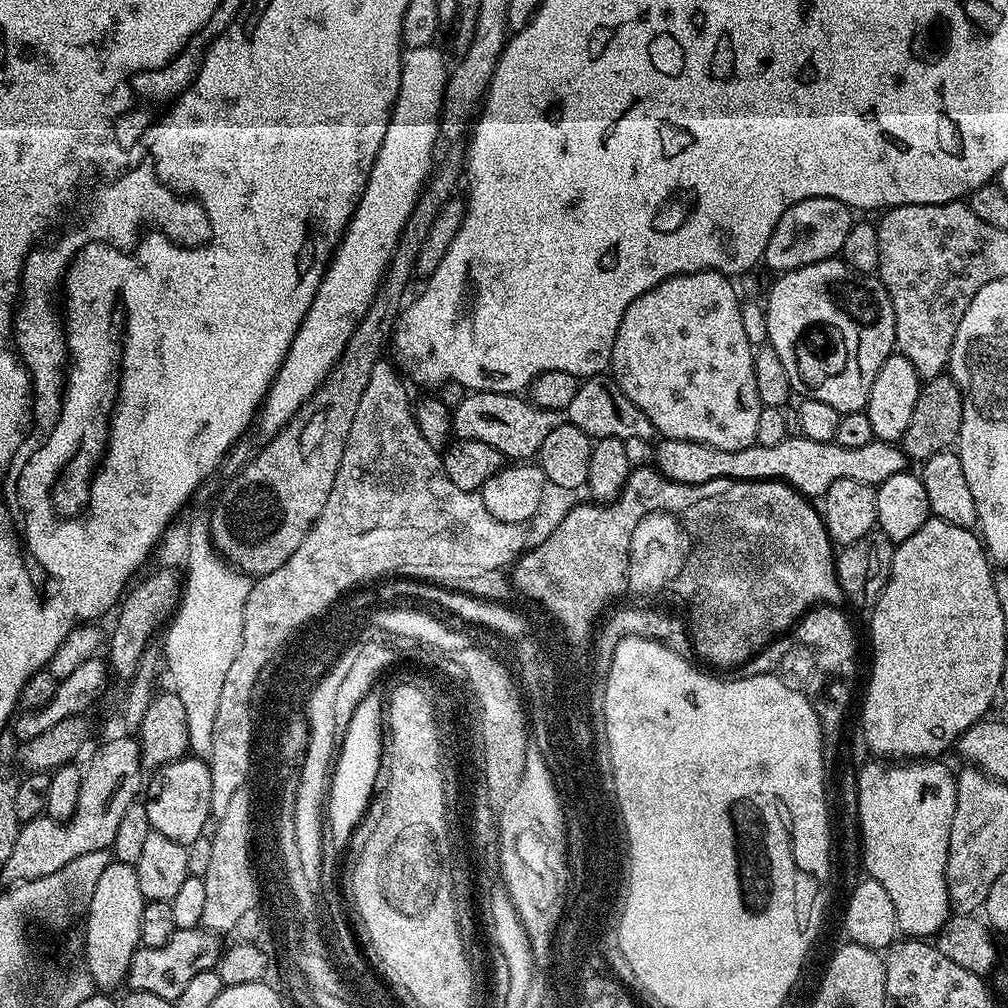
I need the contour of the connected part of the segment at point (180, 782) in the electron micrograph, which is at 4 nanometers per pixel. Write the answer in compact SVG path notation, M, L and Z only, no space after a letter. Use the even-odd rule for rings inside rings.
M185 754L180 760L175 760L169 764L164 764L151 773L152 781L147 781L146 796L148 800L144 804L146 814L150 818L150 826L153 832L166 834L170 842L188 845L194 842L194 838L205 835L208 824L208 816L213 815L212 811L212 779L208 769L207 759L201 758L195 754Z

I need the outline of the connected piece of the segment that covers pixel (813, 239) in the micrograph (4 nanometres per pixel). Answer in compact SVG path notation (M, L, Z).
M819 196L806 198L786 210L774 226L774 234L770 234L770 242L764 251L763 263L779 274L798 270L802 266L810 266L814 262L822 262L839 257L844 250L846 234L850 234L854 223L853 209L840 200Z

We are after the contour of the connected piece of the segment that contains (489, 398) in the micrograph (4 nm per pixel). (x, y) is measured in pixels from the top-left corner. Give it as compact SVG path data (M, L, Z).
M478 390L469 393L452 410L453 435L457 439L484 442L498 450L505 459L518 462L535 457L545 442L545 434L554 430L557 423L555 413L513 393Z

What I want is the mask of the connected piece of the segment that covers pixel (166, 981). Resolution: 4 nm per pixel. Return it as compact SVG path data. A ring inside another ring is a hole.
M204 927L177 928L175 934L166 942L166 946L154 946L136 949L134 958L130 958L127 987L134 992L158 994L158 998L166 998L175 1002L182 989L194 979L194 974L202 974L215 969L222 951L221 937L209 932Z

